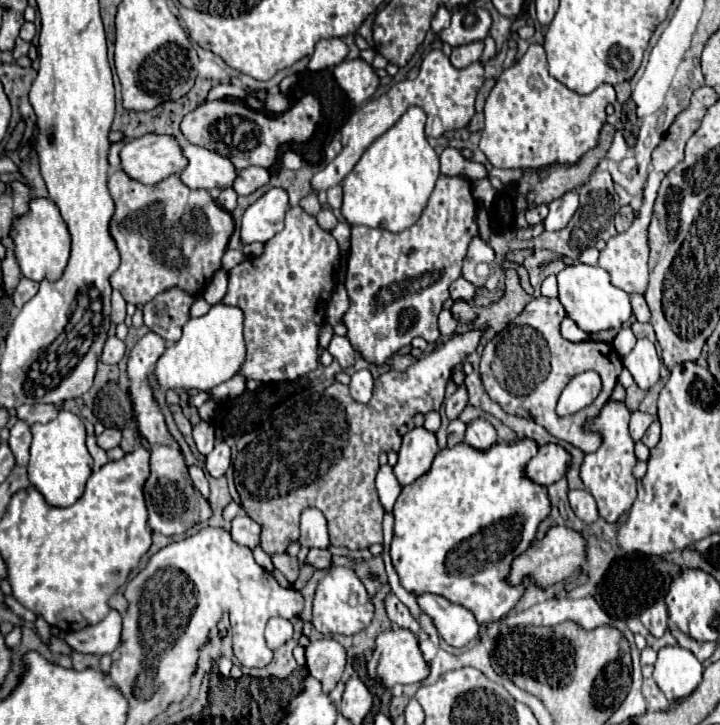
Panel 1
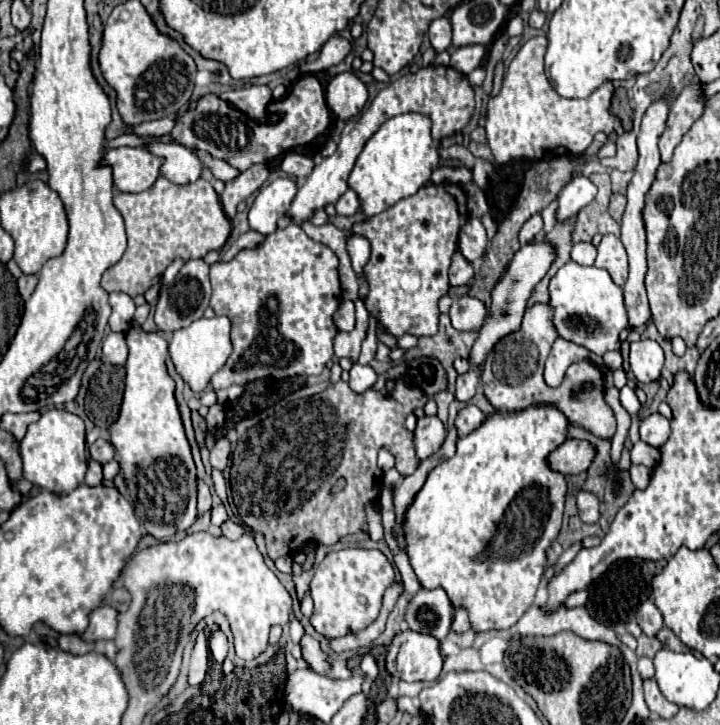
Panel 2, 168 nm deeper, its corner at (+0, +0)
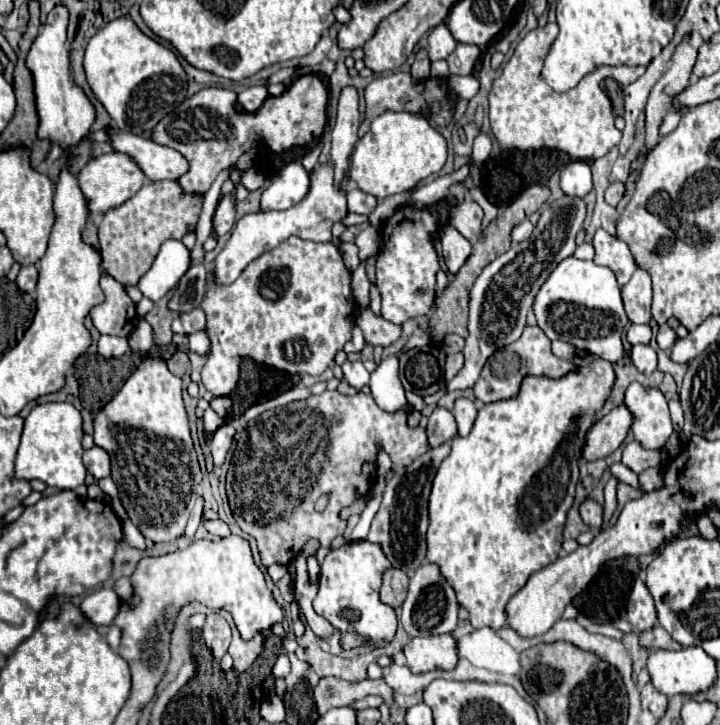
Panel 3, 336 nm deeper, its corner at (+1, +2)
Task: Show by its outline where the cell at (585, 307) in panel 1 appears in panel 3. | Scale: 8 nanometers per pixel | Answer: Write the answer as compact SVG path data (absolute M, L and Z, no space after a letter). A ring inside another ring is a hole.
M565 258L541 286L533 308L537 324L551 340L571 342L613 364L625 356L621 334L627 324L627 314L623 310L619 284L609 268L597 266L593 260Z

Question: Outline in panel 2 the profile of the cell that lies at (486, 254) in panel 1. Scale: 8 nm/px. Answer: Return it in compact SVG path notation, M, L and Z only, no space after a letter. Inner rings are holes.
M470 216L466 220L466 224L460 228L458 246L470 262L478 262L482 258L482 254L488 246L488 238L486 238L486 230L484 230L480 218Z

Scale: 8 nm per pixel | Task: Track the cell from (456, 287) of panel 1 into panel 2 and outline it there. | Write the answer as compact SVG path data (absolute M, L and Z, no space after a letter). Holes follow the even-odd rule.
M460 250L454 252L452 256L452 264L450 264L450 284L452 286L464 286L472 280L474 276L474 266L472 262L468 262Z

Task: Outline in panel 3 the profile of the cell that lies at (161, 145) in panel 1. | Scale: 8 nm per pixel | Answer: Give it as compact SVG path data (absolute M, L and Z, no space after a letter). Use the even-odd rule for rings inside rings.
M109 152L109 154L101 154L97 158L93 158L81 172L79 172L79 186L89 202L89 210L91 214L103 214L119 204L123 204L125 200L129 200L147 180L147 176L143 176L143 170L139 168L139 164L135 164L135 160L131 160L131 156L123 154L123 152Z

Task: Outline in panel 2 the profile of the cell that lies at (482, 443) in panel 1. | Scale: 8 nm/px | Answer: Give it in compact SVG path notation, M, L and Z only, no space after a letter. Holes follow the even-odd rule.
M474 404L464 406L464 408L458 412L456 422L454 422L454 426L456 426L456 430L458 430L458 436L462 438L462 436L470 434L472 430L476 430L476 426L480 426L480 422L484 422L484 418L486 418L484 412L482 412L480 408L476 408Z

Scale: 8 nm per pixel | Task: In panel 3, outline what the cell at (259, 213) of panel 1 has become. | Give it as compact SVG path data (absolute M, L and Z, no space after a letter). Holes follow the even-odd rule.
M287 164L281 174L271 180L271 186L261 194L261 212L287 210L309 192L309 172L299 164Z

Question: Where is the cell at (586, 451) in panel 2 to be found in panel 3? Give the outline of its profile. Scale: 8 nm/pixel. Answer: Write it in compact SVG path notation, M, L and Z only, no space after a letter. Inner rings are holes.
M625 406L611 410L595 426L591 426L591 432L587 432L587 440L583 446L583 458L587 462L605 458L625 440L629 428L631 428L629 410Z

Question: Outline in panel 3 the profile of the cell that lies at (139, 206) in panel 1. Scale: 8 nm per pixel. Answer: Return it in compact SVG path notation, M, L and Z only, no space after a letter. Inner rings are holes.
M173 180L145 182L143 188L117 208L105 212L99 222L99 246L103 256L103 272L113 276L123 286L137 286L139 276L151 268L155 252L159 252L163 240L181 240L185 234L195 232L199 214L203 210L203 194L189 194Z

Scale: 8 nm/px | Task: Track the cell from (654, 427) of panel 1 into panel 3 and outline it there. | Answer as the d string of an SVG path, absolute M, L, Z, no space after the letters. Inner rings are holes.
M631 382L625 392L624 404L633 416L635 440L645 448L663 448L667 438L673 434L673 424L665 396L657 388L641 386Z

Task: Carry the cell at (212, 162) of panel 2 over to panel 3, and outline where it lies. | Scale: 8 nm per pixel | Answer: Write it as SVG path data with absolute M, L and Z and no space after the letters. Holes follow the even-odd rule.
M235 166L235 168L231 168L231 180L235 182L235 186L241 182L251 192L251 190L257 190L259 186L263 186L265 176L261 172L257 172L257 170L253 170L253 168L239 172L237 166Z

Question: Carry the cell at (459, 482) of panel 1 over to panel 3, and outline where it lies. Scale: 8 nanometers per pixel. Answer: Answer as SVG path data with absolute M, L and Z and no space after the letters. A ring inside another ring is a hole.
M593 354L575 358L575 366L577 372L559 380L525 376L517 398L485 404L469 436L453 438L451 454L435 474L429 494L427 560L437 564L441 576L455 588L457 602L469 612L473 628L489 626L497 630L505 626L507 600L523 588L533 572L559 558L565 516L575 498L585 434L593 426L597 410L601 410L615 382L613 364Z

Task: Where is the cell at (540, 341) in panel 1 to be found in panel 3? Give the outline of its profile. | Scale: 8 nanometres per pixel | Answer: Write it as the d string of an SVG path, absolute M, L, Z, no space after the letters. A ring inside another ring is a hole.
M527 326L523 330L523 336L509 344L507 348L497 350L485 364L481 378L475 384L475 396L477 400L489 404L489 402L499 402L499 400L509 400L515 398L519 394L523 376L563 376L563 372L571 372L571 368L575 368L575 364L571 364L571 360L561 360L557 356L553 356L551 352L551 340L547 340L545 332L539 326Z

